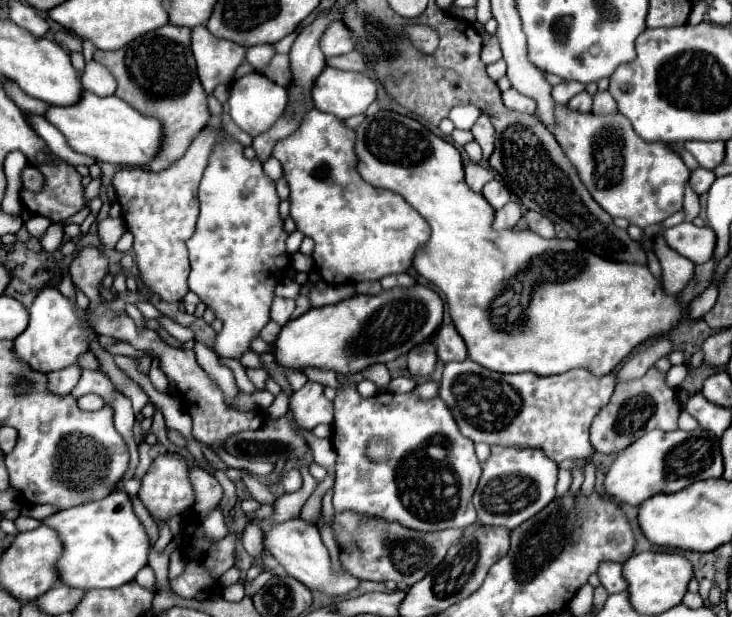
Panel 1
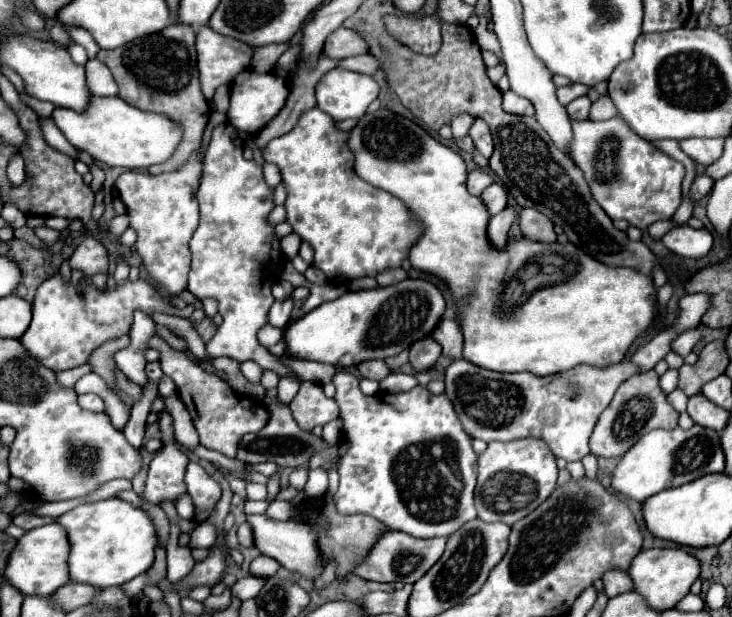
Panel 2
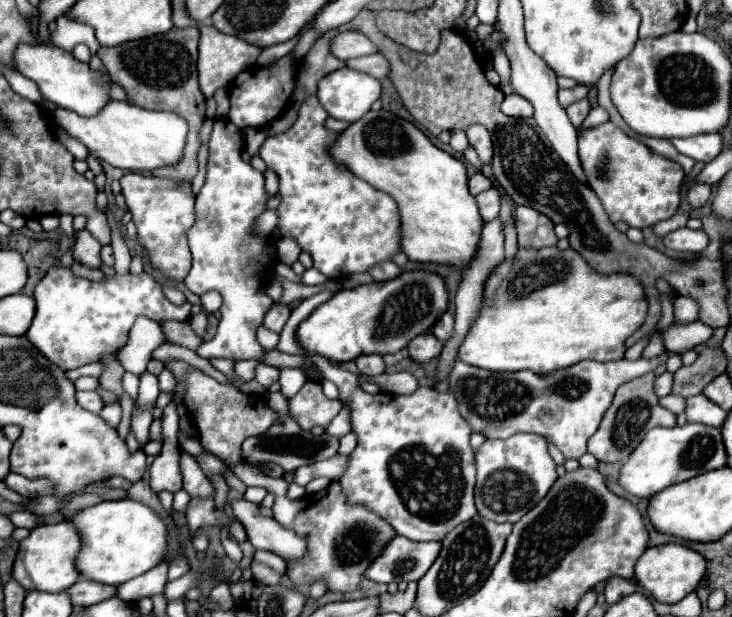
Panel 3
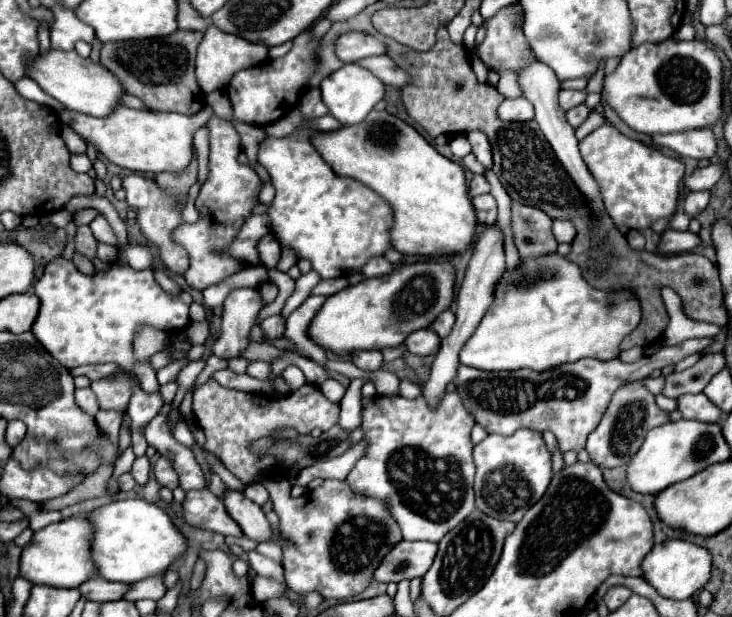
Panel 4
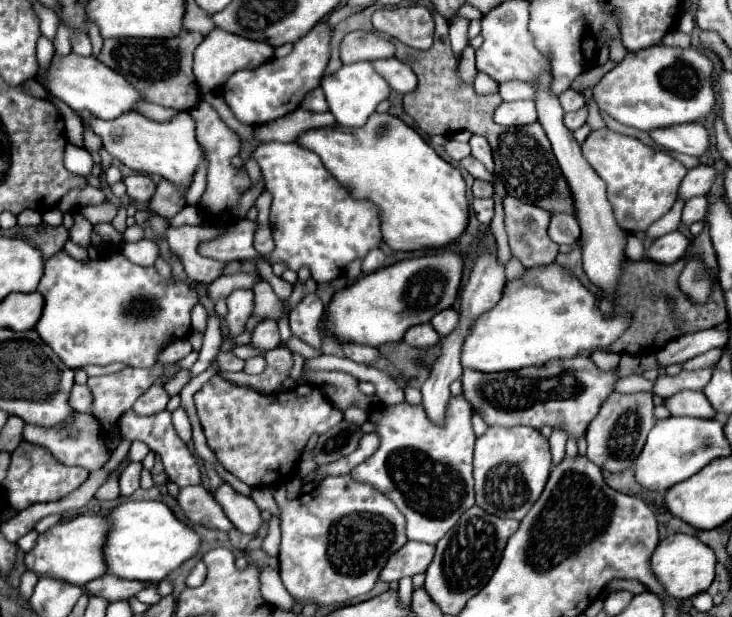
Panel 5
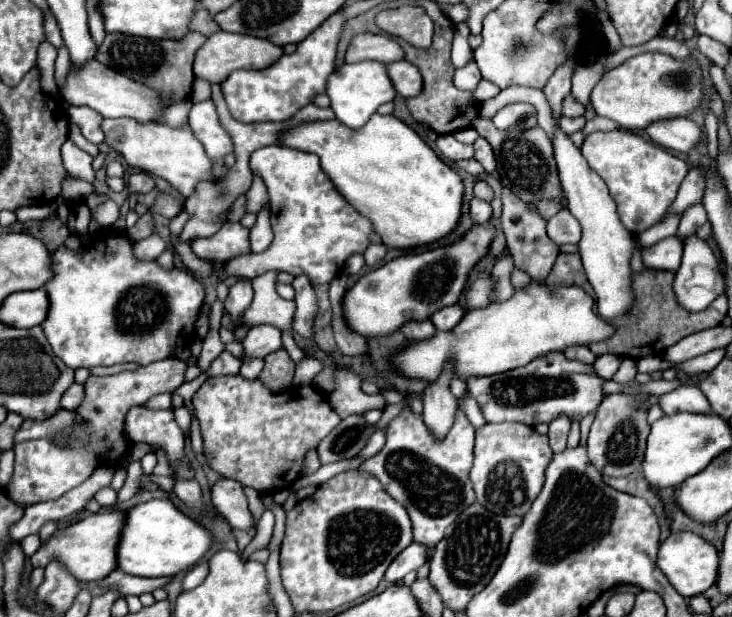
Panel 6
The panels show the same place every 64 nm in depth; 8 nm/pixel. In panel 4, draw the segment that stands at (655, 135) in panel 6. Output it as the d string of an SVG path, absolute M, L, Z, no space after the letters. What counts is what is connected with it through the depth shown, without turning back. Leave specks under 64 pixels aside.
M694 128L692 132L670 132L664 136L652 136L652 142L696 160L712 158L712 154L716 152L716 138L710 128Z

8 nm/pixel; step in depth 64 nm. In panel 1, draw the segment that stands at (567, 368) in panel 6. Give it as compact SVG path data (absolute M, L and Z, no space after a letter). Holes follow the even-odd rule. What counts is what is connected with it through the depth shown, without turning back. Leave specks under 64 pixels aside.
M462 360L448 362L440 384L440 398L452 410L460 432L474 442L500 446L542 448L554 462L566 458L590 458L594 454L588 428L594 416L608 404L616 388L616 372L592 376L584 368L558 376L536 376L532 372L500 374ZM486 434L486 440L484 440Z

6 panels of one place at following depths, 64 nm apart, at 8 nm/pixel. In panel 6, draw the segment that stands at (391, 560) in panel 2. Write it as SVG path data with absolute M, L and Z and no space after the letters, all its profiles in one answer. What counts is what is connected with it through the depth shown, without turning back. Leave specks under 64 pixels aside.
M412 542L406 550L402 550L402 552L394 558L394 562L388 566L384 578L386 578L388 582L398 582L398 580L402 580L408 572L418 570L424 562L426 562L426 546L424 546L424 544L418 544L418 542Z

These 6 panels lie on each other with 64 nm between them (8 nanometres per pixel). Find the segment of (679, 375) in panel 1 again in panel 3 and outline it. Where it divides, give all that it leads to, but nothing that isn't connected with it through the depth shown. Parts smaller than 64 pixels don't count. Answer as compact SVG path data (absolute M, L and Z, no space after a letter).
M664 372L662 376L658 376L654 380L654 392L658 396L668 396L670 390L672 390L672 374L670 372Z

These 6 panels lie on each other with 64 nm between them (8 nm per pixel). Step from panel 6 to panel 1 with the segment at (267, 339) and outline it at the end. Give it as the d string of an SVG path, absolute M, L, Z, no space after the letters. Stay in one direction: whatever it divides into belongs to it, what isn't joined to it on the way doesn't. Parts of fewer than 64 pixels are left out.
M274 298L272 310L270 310L270 318L272 318L276 324L284 326L284 324L290 320L292 312L294 312L294 300L288 300L288 298Z

